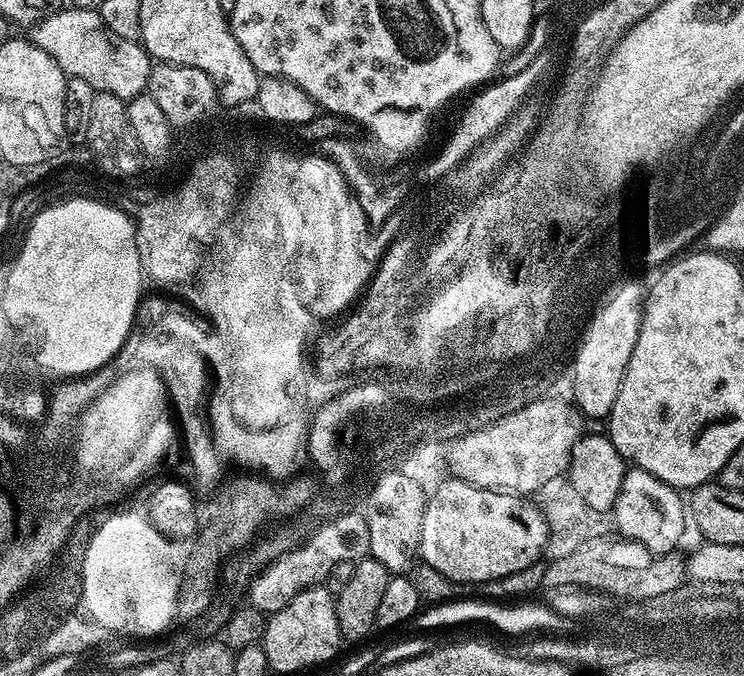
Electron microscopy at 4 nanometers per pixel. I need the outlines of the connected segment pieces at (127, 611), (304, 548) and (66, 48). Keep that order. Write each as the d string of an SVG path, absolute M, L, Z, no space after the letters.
M145 513L108 522L90 551L86 594L98 598L98 612L114 618L114 626L128 626L133 637L156 636L177 619L178 591L186 551L181 543L154 528Z
M363 511L346 512L326 520L315 532L311 533L298 547L282 554L270 565L266 565L256 576L251 578L248 588L247 603L258 611L271 614L282 610L302 590L327 581L338 562L359 561L369 555L370 530L368 517Z
M69 8L56 12L50 18L46 18L38 25L38 43L54 62L64 71L65 77L82 78L88 82L97 93L114 95L123 102L133 100L136 96L141 95L148 87L148 79L151 76L154 61L151 56L144 50L143 43L118 38L114 30L110 30L102 22L99 11L95 8Z

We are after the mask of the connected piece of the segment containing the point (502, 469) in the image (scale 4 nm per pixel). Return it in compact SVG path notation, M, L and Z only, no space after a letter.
M541 400L530 402L522 410L506 414L488 424L484 431L470 436L466 441L460 441L452 450L453 463L457 471L463 472L461 480L468 480L480 488L493 487L517 494L536 494L554 477L567 473L572 451L581 435L582 428L578 425L576 416L564 404L543 403Z

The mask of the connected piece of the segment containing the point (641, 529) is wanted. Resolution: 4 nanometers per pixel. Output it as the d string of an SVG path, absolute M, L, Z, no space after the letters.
M635 466L629 467L624 474L622 490L611 510L611 515L616 516L617 530L625 537L620 536L625 541L635 542L641 549L649 548L653 557L677 551L684 536L684 516L686 520L686 504L680 501L680 496L677 489L654 478L654 474Z

